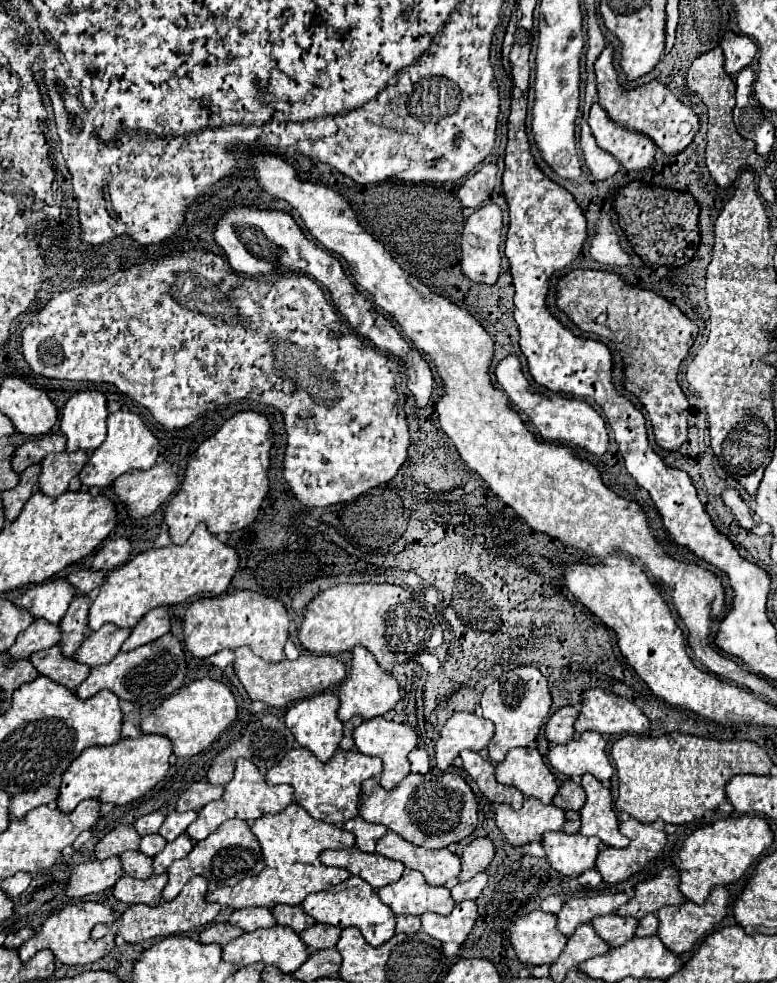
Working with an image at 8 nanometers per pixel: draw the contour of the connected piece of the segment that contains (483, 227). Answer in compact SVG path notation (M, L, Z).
M487 203L467 217L461 235L461 267L471 281L495 285L501 273L501 255L499 255L501 229L503 229L503 215L501 215L501 207L495 203Z

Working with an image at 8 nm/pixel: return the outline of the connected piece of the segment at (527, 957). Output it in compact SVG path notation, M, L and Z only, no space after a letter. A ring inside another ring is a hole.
M531 911L511 927L511 943L517 951L519 961L527 965L555 963L567 945L567 937L559 935L555 927L557 919L553 913Z

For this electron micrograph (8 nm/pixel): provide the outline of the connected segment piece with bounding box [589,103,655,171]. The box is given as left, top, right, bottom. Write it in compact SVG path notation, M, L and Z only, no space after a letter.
M593 103L589 115L589 127L597 145L619 159L625 169L645 169L653 163L655 143L647 139L647 135L639 135L637 131L627 131L617 123L607 119L607 111Z

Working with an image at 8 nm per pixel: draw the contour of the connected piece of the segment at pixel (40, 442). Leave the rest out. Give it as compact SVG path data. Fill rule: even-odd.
M49 433L39 439L29 439L13 455L13 469L15 471L25 471L33 463L41 463L49 453L59 453L65 451L65 439L63 433Z

